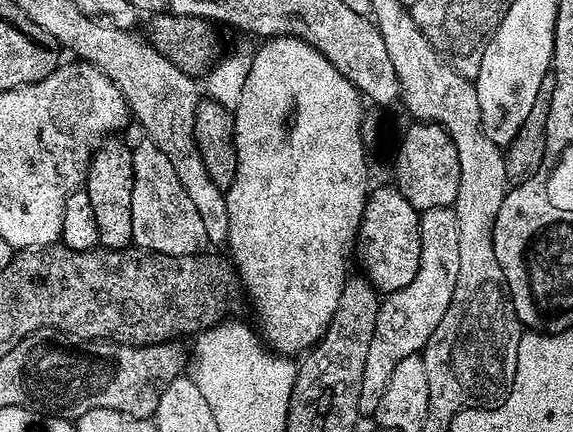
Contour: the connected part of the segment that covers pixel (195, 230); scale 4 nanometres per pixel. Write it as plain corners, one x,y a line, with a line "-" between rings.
141,140
138,146
132,147
133,167
135,168
135,184
131,192
131,228
133,229
133,242
140,249
151,250
154,254
167,256
191,256
202,253
207,246
207,232
203,232
203,220
195,203
187,197
183,184
179,184
179,176
175,176
175,168
171,168
171,160
148,140

